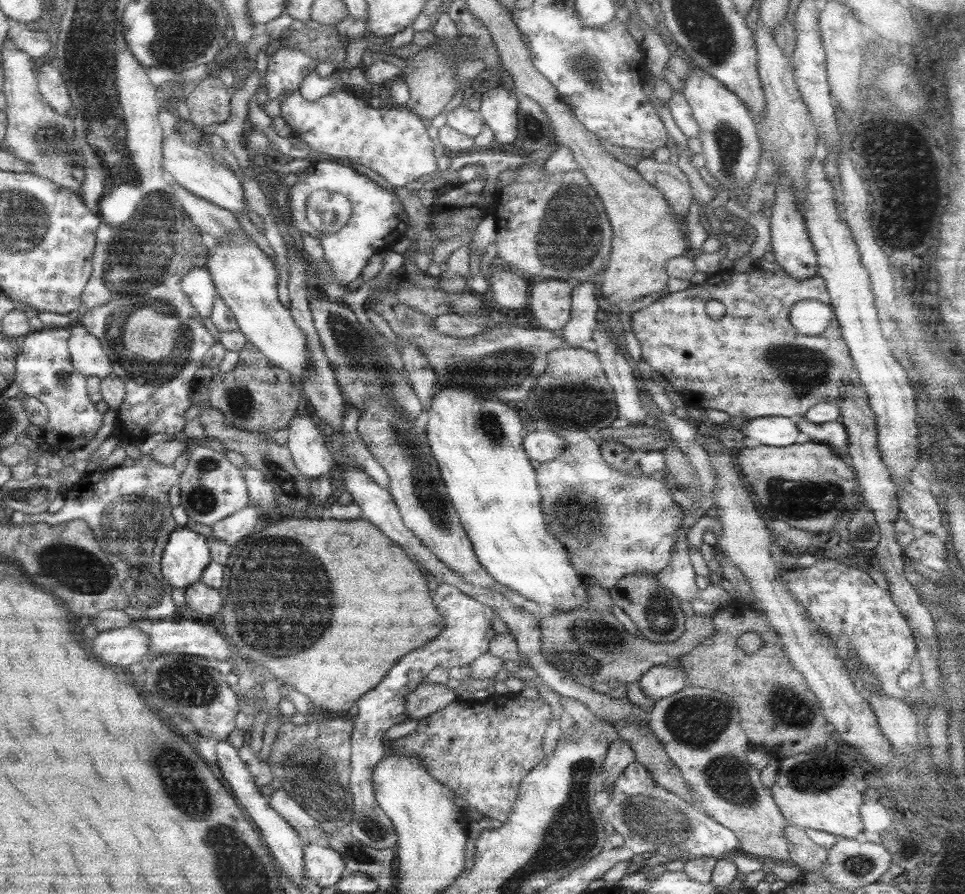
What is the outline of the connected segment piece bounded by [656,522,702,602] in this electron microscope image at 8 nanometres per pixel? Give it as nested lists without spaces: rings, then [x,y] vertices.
[[[682,522],[678,525],[676,533],[676,545],[674,545],[671,560],[668,561],[666,568],[658,571],[656,579],[660,585],[672,591],[680,602],[692,602],[694,597],[700,597],[701,591],[696,586],[695,577],[697,576],[690,563],[690,554],[686,533],[682,528]]]

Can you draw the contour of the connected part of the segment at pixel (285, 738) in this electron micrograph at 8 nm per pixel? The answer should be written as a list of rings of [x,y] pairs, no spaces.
[[[281,713],[273,714],[266,721],[264,726],[270,722],[278,720],[281,725],[277,727],[276,738],[272,742],[272,750],[270,750],[269,760],[275,778],[282,782],[282,788],[288,792],[288,796],[292,796],[298,804],[302,804],[303,810],[306,810],[312,817],[318,820],[326,820],[336,825],[337,829],[341,829],[346,825],[350,825],[353,818],[352,810],[352,794],[349,790],[349,777],[351,774],[351,732],[353,723],[349,718],[326,718],[324,721],[317,723],[314,720],[311,724],[295,725],[290,717],[283,716]]]

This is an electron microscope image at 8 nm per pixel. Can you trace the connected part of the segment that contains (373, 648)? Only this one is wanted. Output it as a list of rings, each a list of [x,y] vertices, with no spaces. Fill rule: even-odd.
[[[314,515],[295,516],[293,519],[270,518],[256,528],[250,536],[246,536],[238,542],[238,546],[232,550],[228,562],[224,564],[223,570],[224,584],[220,588],[220,594],[222,594],[222,600],[224,600],[222,622],[224,622],[224,636],[226,636],[227,642],[234,644],[233,650],[244,660],[260,664],[262,668],[259,669],[266,676],[278,679],[281,684],[288,684],[288,686],[291,686],[291,690],[295,689],[306,694],[308,700],[310,700],[311,708],[324,715],[348,711],[360,696],[370,692],[382,680],[382,676],[386,676],[386,672],[404,654],[430,643],[446,627],[444,618],[440,616],[440,612],[436,612],[436,608],[432,604],[428,586],[424,582],[424,574],[420,572],[418,564],[412,562],[406,556],[406,552],[400,546],[396,546],[390,538],[386,538],[386,534],[376,528],[374,524],[360,518],[348,520],[348,522],[344,522],[344,520],[320,520],[320,516]]]

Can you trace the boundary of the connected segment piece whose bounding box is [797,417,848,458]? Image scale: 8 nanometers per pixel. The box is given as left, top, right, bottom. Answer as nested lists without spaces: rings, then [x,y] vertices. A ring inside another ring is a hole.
[[[800,417],[797,418],[797,425],[801,435],[806,435],[811,442],[828,445],[845,458],[846,449],[848,449],[848,434],[846,434],[844,424],[838,421],[814,424]]]

